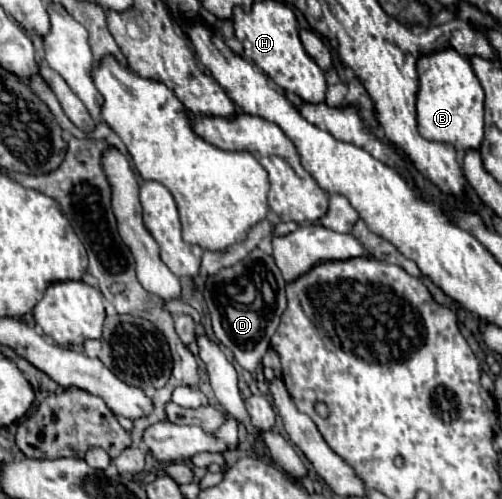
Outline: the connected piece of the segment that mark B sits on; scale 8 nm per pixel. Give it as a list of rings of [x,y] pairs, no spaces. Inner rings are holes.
[[[442,50],[418,60],[418,130],[426,140],[450,144],[458,150],[480,150],[484,142],[484,90],[470,62],[456,50]]]

